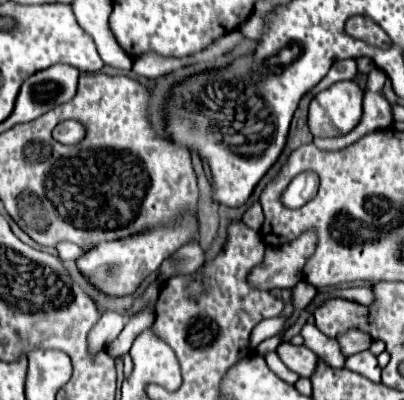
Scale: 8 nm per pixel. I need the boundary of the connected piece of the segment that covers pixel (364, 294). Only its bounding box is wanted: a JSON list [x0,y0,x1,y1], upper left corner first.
[326,288,376,304]

